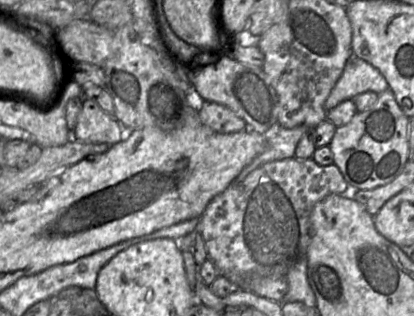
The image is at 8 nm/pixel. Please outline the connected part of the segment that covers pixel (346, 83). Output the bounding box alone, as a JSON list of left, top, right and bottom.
[325,54,389,111]

